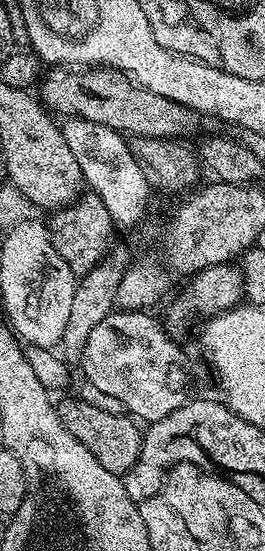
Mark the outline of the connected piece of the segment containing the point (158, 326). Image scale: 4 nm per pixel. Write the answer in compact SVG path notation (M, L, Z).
M116 311L110 313L93 329L85 345L81 358L86 384L106 391L113 399L121 399L124 410L132 418L143 423L157 419L165 419L165 415L173 415L182 405L187 404L191 389L191 373L187 370L187 357L183 349L170 337L172 334L165 328L164 322L159 321L147 311Z

